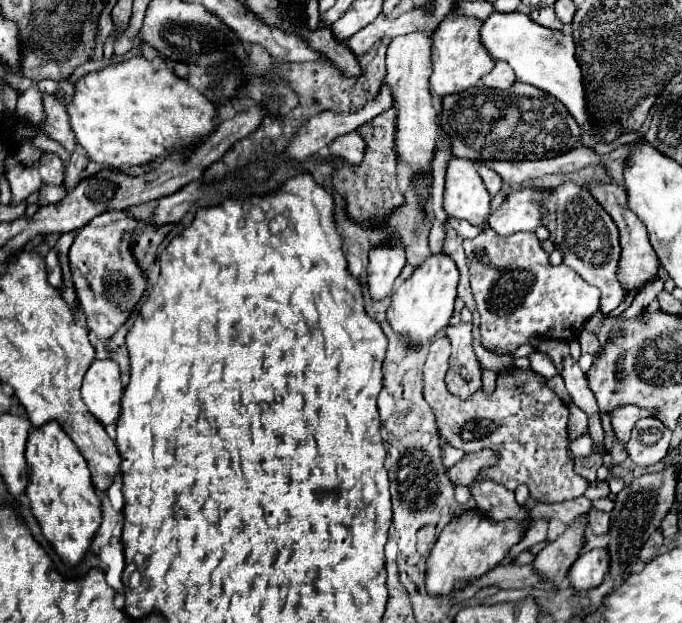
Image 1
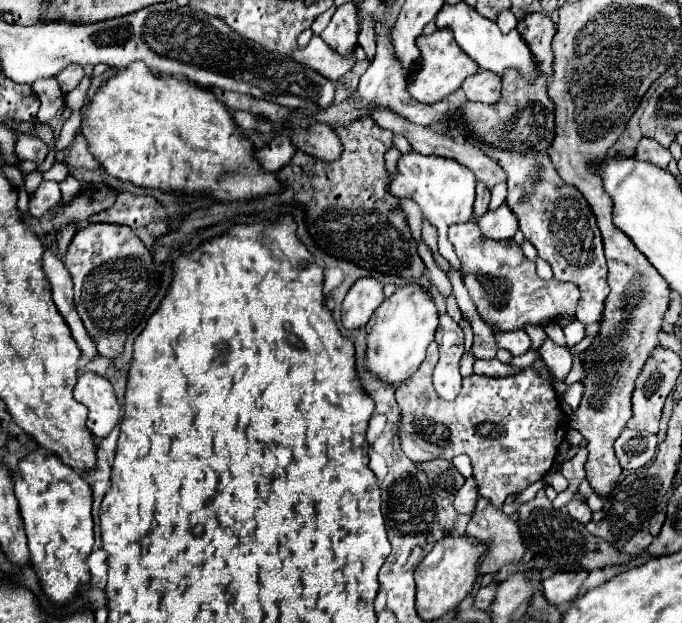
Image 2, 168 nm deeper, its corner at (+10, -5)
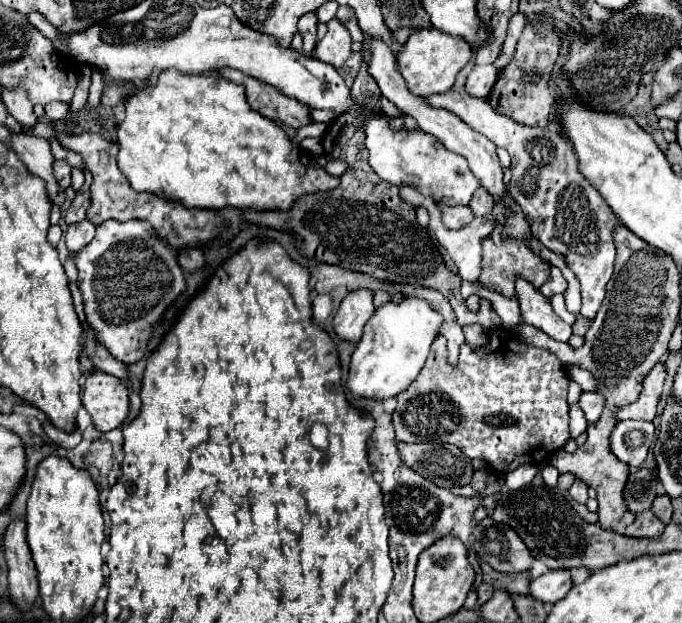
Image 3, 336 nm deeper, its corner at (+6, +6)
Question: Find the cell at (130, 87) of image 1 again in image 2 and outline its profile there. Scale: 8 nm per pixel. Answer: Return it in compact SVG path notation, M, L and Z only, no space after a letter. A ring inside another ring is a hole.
M133 62L107 82L99 86L95 96L81 108L79 132L87 140L89 152L117 180L133 182L143 188L159 188L163 192L203 192L213 198L227 200L253 200L257 196L277 192L279 180L275 174L263 172L253 158L253 144L241 136L227 106L201 88L189 82L179 82L173 76L159 78L145 64Z

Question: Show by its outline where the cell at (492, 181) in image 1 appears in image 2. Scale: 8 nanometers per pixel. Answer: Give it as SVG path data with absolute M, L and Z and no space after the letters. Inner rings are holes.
M477 182L477 200L475 200L475 216L481 216L487 212L489 206L489 188L483 182Z

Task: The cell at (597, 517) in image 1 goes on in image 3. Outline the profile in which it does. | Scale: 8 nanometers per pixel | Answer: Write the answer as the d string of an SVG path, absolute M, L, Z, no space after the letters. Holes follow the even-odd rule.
M575 479L575 483L571 485L571 489L569 489L569 493L571 493L571 497L577 501L577 503L587 503L587 483L585 481L581 481L581 479Z

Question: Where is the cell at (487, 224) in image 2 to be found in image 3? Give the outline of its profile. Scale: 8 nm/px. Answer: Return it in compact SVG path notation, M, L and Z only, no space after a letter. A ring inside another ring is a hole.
M401 186L400 196L404 201L407 201L409 205L423 205L429 215L431 215L431 221L429 221L429 227L435 231L439 243L447 249L447 253L453 257L457 269L459 269L459 275L463 281L477 281L479 275L481 275L481 257L483 257L483 249L481 249L481 241L485 237L489 237L489 233L493 231L493 227L497 225L491 217L475 217L469 225L465 225L463 229L457 229L457 231L449 231L445 229L445 225L441 225L441 211L437 209L437 205L433 201L429 201L427 197L421 197L419 191L415 191L415 187Z

